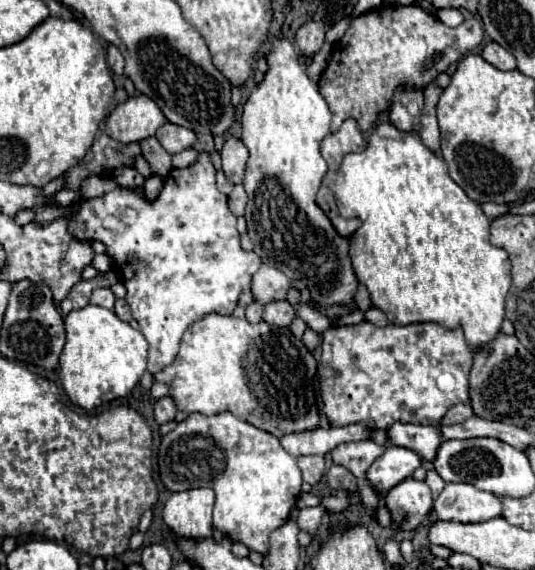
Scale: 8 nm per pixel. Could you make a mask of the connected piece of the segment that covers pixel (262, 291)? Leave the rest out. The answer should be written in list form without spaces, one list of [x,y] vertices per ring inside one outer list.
[[[262,265],[254,277],[252,277],[252,295],[254,301],[246,307],[246,319],[250,323],[258,323],[262,320],[262,309],[270,301],[282,301],[286,299],[286,293],[290,289],[290,279],[274,269],[272,265]]]

